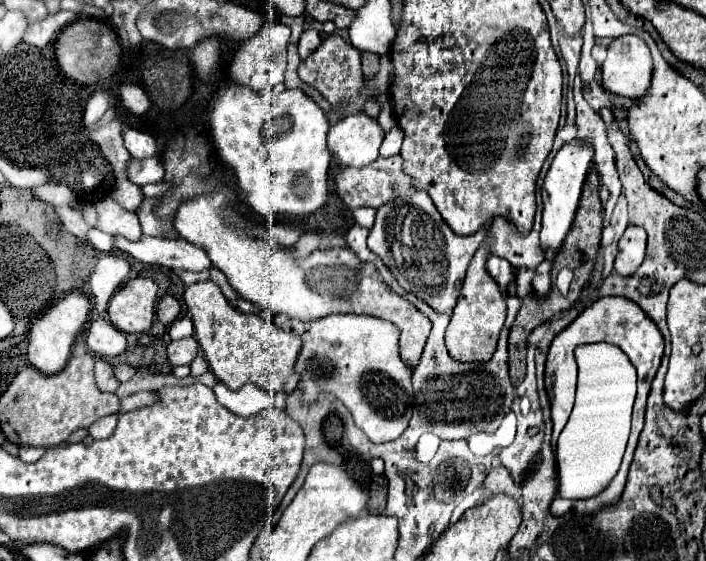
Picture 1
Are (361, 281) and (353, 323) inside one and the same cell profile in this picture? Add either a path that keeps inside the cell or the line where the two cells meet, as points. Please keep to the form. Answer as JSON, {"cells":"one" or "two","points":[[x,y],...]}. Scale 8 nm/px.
{"cells":"two","points":[[307,326],[311,325],[311,322],[319,320],[319,318],[333,314],[360,314],[382,318],[399,327],[399,354]]}

